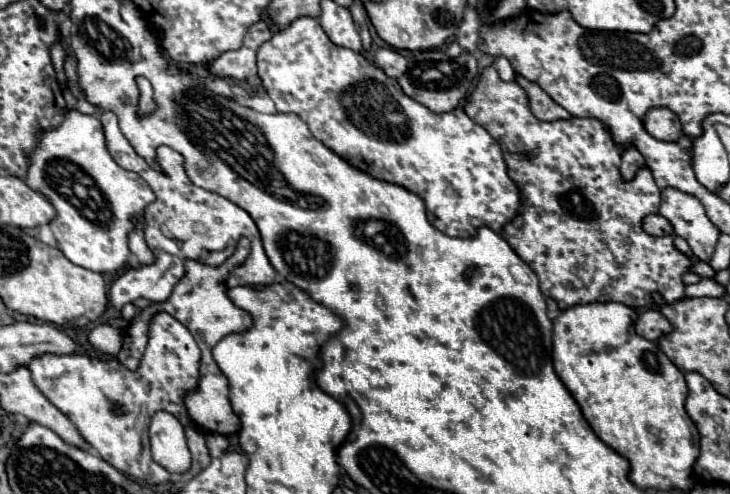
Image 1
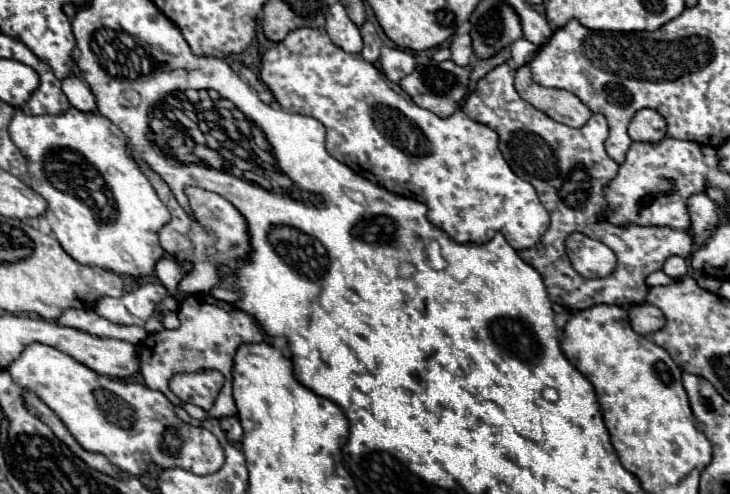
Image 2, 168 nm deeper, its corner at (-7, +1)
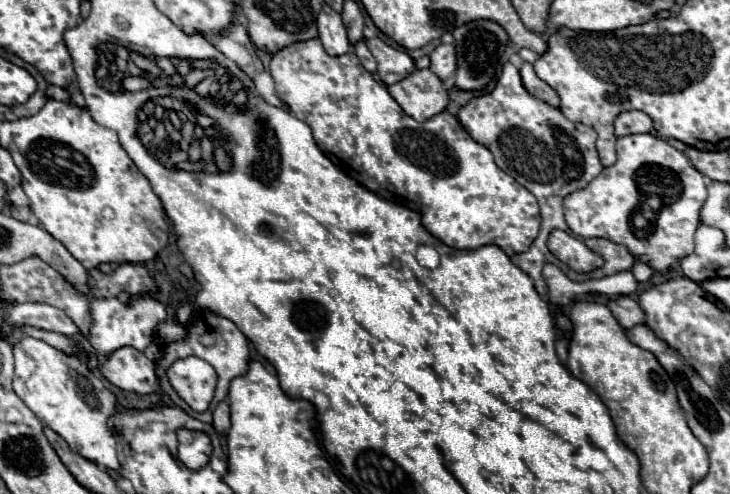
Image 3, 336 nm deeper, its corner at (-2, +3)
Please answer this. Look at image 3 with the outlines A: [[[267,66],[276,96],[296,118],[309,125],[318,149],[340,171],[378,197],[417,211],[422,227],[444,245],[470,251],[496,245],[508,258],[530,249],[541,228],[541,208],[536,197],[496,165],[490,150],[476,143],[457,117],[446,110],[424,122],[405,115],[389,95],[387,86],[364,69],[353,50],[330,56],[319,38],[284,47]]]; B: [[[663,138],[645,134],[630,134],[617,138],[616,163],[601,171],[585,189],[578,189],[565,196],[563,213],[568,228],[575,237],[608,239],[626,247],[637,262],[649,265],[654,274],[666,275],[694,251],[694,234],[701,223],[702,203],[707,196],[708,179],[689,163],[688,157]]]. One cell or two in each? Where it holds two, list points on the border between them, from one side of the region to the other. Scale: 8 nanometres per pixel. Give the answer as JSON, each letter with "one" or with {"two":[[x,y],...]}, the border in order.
{"A":"one","B":"one"}

